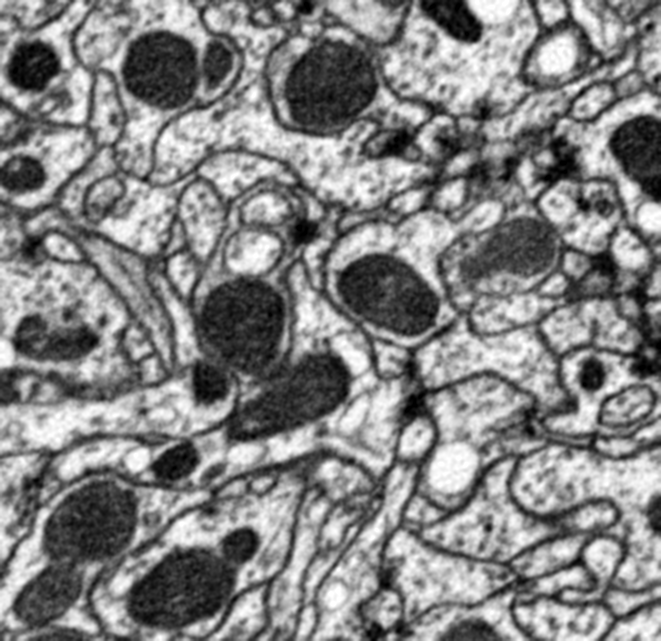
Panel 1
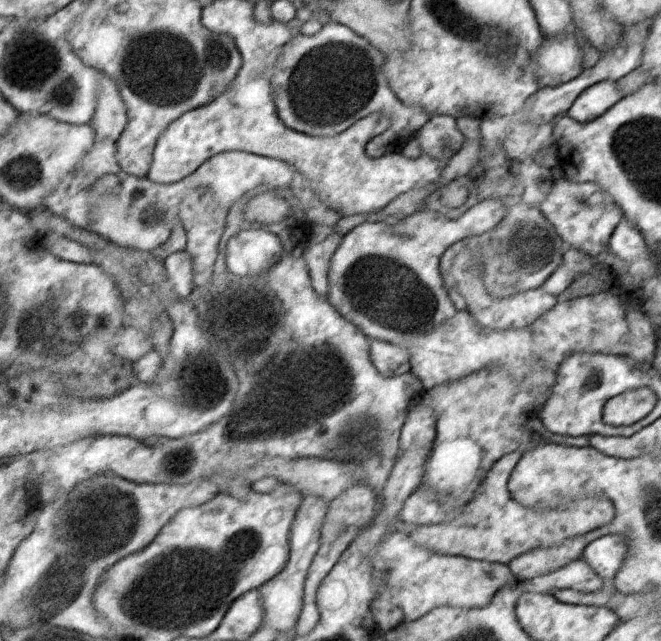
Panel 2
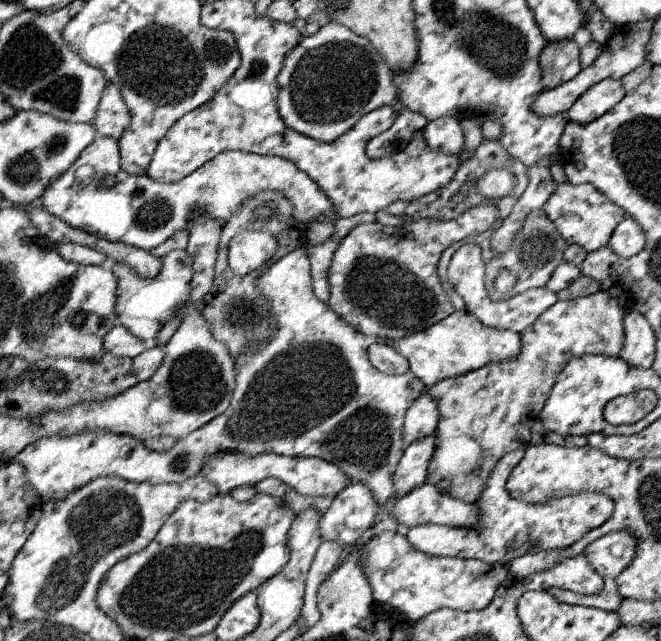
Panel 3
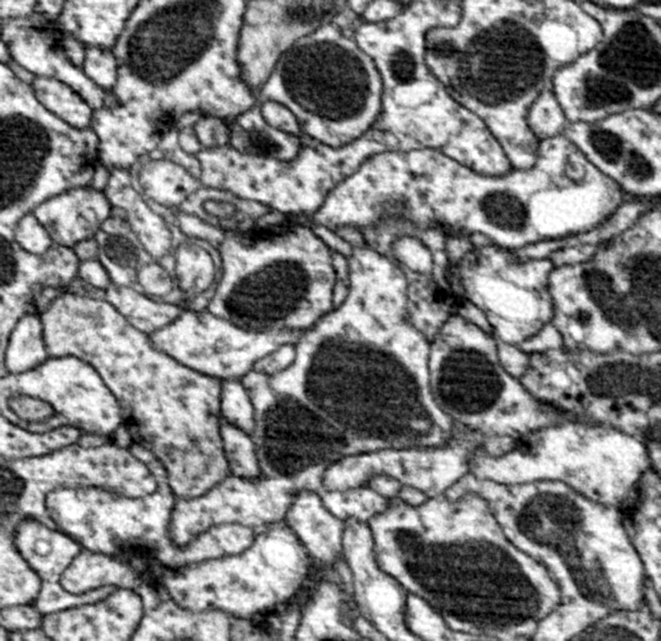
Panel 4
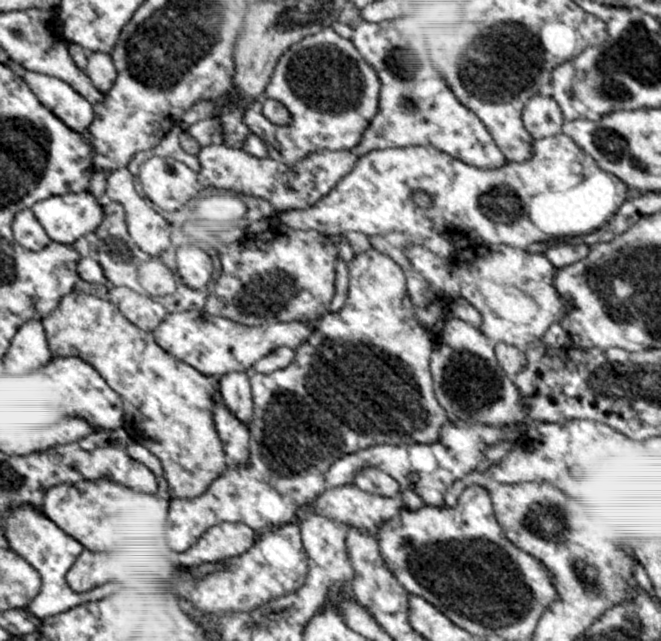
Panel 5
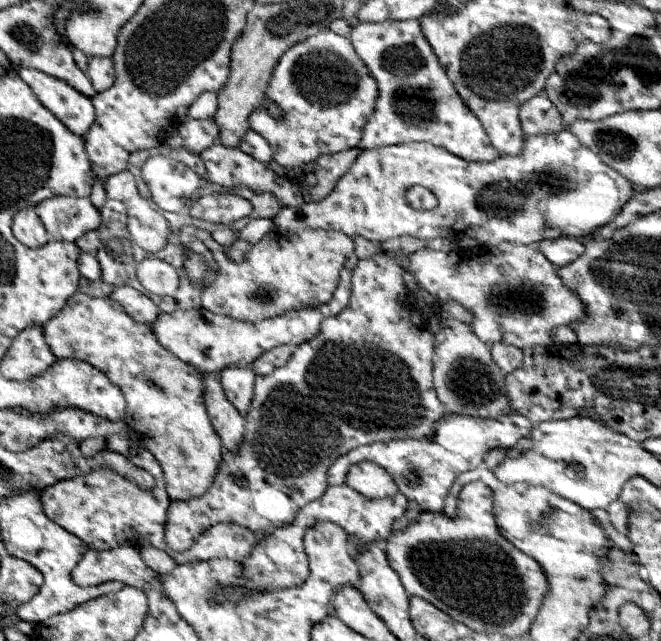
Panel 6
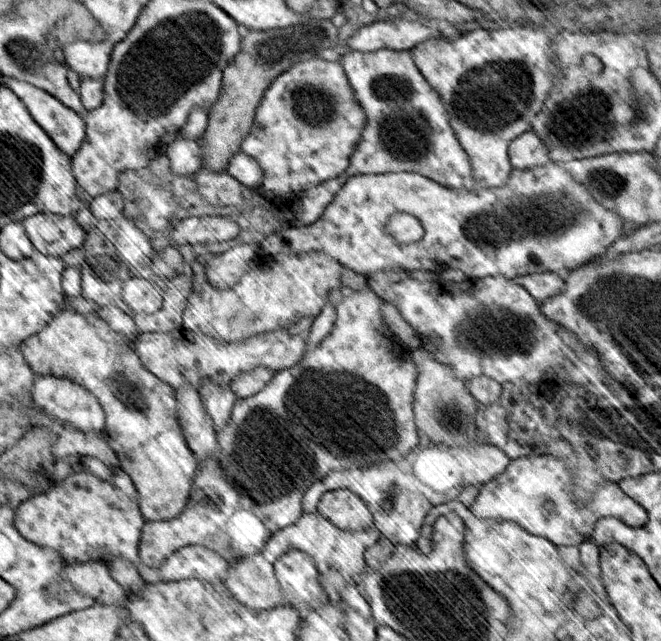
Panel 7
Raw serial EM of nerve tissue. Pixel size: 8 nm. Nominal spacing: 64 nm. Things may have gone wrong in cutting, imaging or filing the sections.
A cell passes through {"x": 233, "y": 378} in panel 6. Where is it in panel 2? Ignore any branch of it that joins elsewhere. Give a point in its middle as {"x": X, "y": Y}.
{"x": 419, "y": 431}

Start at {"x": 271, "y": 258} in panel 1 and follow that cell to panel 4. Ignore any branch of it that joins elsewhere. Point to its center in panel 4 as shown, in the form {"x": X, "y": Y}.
{"x": 410, "y": 253}

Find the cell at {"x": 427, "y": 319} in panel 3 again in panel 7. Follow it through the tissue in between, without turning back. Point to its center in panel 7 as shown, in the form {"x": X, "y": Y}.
{"x": 276, "y": 289}

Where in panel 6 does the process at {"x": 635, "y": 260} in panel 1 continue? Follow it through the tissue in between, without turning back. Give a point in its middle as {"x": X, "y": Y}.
{"x": 27, "y": 229}

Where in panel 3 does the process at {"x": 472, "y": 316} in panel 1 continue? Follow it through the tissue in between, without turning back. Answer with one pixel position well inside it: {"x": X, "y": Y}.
{"x": 466, "y": 274}

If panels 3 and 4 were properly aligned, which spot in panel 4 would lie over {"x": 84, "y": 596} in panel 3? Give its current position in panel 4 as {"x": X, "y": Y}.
{"x": 576, "y": 596}

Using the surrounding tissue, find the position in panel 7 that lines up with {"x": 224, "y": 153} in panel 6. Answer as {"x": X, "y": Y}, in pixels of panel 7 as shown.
{"x": 212, "y": 176}

